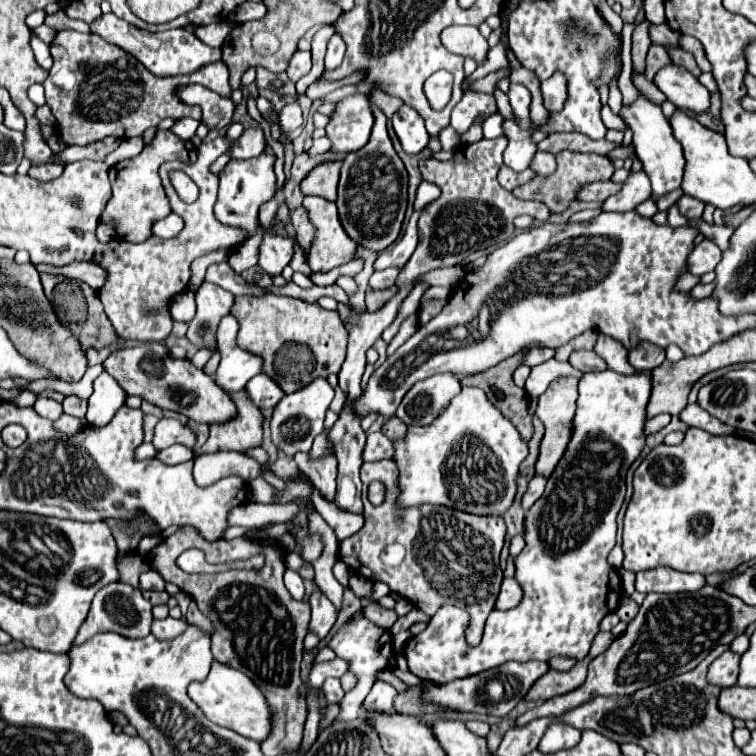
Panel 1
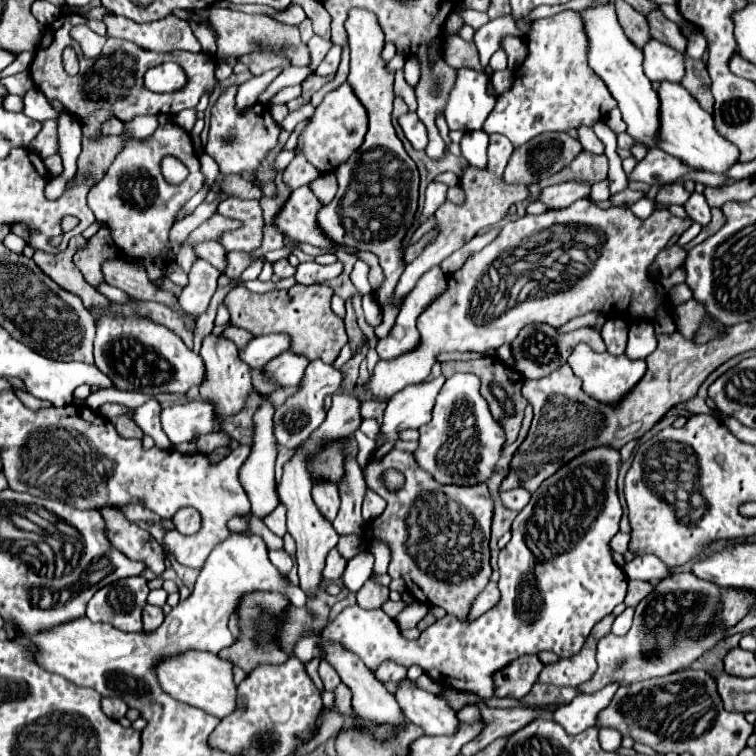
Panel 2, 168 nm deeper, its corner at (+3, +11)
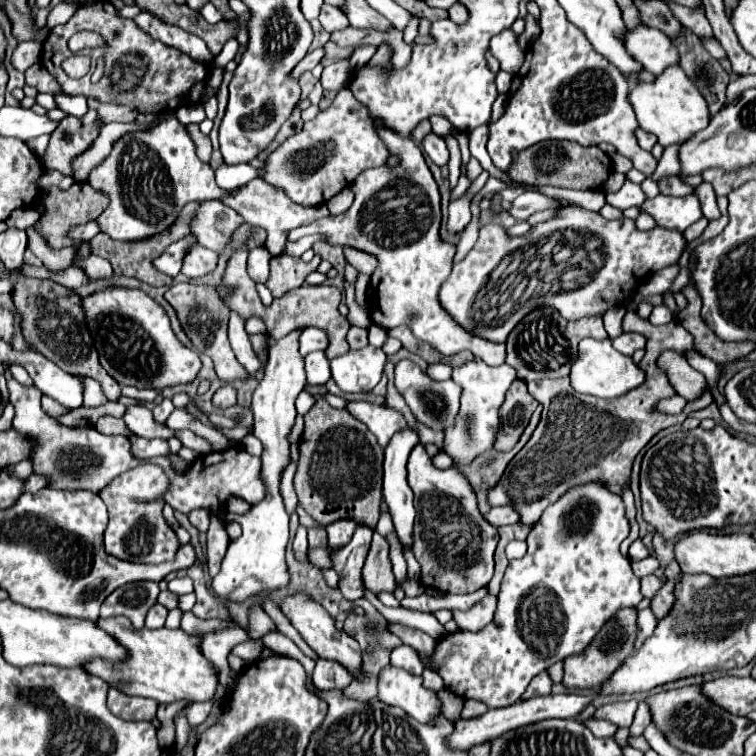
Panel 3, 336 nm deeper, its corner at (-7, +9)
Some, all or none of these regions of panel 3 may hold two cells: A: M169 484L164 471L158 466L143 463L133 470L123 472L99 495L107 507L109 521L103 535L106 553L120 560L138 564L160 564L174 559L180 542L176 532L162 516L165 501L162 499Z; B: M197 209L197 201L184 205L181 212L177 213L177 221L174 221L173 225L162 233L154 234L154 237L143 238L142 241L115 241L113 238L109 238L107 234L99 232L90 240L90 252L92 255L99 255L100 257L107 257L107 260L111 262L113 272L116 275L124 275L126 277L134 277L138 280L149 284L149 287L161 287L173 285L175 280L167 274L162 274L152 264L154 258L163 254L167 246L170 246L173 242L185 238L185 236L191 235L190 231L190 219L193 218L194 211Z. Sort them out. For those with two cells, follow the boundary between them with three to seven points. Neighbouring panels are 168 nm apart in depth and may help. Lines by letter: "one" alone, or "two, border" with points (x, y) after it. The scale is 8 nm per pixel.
A: one
B: one

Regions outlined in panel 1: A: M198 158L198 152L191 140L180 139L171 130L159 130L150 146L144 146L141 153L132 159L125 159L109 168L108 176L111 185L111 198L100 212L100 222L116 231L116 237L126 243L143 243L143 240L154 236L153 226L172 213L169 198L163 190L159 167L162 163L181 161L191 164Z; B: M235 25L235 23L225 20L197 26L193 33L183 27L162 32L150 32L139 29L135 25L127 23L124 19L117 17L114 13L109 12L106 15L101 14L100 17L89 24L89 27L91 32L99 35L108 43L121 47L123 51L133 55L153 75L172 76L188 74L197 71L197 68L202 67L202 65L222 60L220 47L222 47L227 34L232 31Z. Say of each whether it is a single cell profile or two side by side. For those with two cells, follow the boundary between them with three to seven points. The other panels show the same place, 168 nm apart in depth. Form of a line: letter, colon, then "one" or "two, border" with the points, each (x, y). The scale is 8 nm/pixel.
A: one
B: two, border (192, 33), (207, 45), (219, 48)

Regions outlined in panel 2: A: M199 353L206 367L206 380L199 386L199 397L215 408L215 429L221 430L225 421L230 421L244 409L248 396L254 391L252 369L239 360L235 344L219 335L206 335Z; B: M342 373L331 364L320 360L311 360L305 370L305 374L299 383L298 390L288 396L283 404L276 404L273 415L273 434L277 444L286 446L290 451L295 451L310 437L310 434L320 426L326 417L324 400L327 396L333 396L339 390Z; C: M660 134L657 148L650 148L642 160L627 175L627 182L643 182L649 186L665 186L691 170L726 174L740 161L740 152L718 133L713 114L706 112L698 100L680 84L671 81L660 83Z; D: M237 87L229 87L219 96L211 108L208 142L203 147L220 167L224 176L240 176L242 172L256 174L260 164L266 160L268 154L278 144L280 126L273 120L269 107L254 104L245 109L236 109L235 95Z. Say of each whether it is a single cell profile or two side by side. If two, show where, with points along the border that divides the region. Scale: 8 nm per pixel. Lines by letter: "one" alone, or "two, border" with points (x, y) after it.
A: one
B: one
C: two, border (658, 147), (669, 155), (679, 158), (691, 169)
D: one

